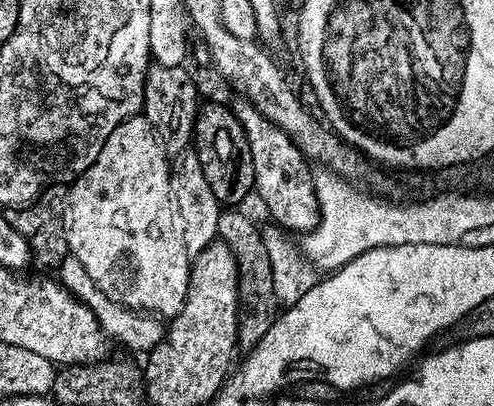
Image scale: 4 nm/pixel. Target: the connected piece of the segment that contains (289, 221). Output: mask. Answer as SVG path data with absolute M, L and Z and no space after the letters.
M236 98L233 110L237 121L241 121L245 129L245 137L253 153L254 194L259 195L260 201L267 206L268 213L272 215L271 219L284 232L311 231L319 224L319 201L313 167L307 156L281 128L273 125L273 121L262 115L248 99Z

